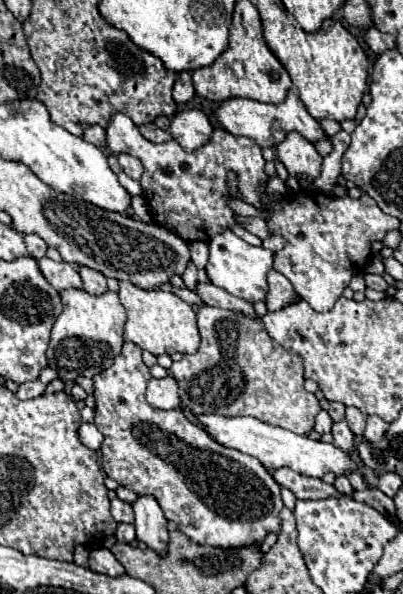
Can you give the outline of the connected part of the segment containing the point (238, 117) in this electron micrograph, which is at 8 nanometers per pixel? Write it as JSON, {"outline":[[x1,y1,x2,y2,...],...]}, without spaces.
{"outline":[[292,90,288,92,288,96,286,96,286,100,282,104,264,104,264,102,258,102,258,100,228,98,228,100,220,102,220,106,214,110,214,118,216,118,216,122,224,130,228,130,228,132,232,132,236,136,246,136,246,138,256,140,256,144,260,148,274,148,274,146,278,146,286,138,286,134,292,132,292,130,300,132,310,142,316,142,316,140,324,138,324,132,322,132,318,120,314,120,306,112,304,102]]}

